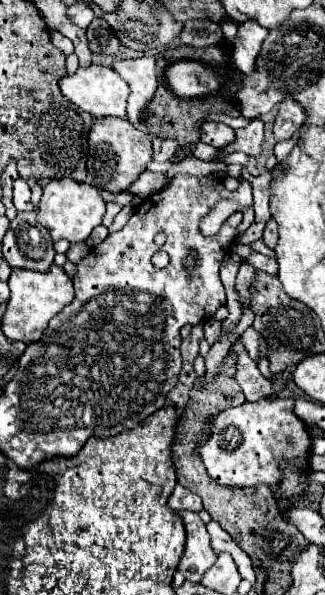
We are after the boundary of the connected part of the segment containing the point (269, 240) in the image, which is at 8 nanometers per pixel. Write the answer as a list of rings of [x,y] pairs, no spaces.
[[[269,219],[267,221],[267,225],[265,225],[265,231],[263,231],[263,241],[265,241],[265,245],[267,247],[275,247],[277,245],[277,241],[279,241],[279,227],[277,227],[277,223],[273,221],[273,219]]]

